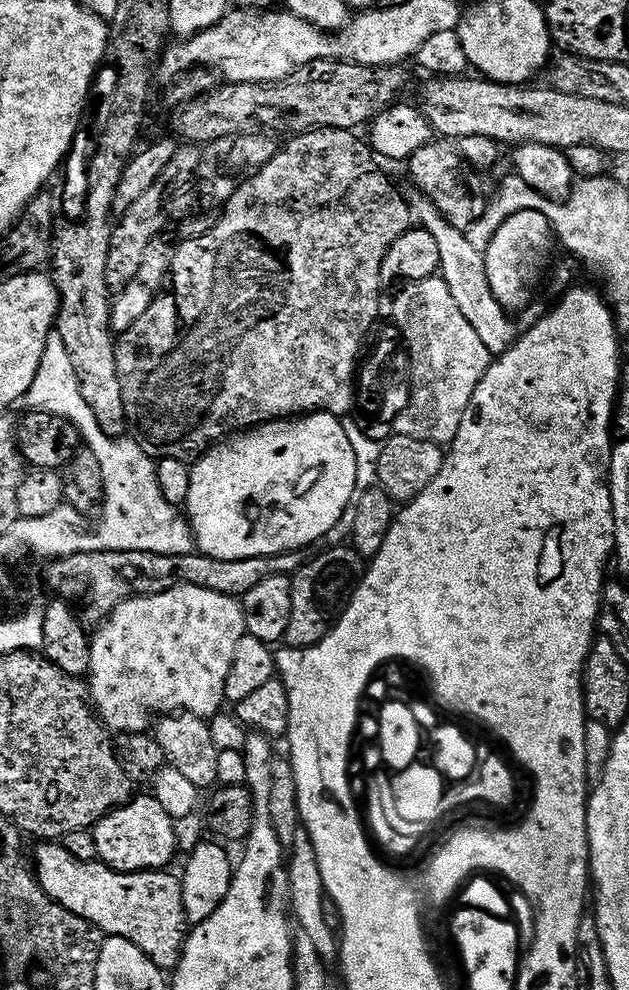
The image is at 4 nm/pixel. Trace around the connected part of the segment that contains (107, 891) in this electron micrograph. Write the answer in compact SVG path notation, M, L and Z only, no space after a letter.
M40 842L37 845L36 860L34 856L36 880L51 900L58 902L66 910L86 918L95 928L100 929L101 933L120 936L124 940L134 942L162 970L175 969L180 963L180 953L184 947L186 929L190 921L184 913L180 880L172 877L171 871L116 872L103 862L91 864L88 860L76 860L70 849L63 848L63 843Z

